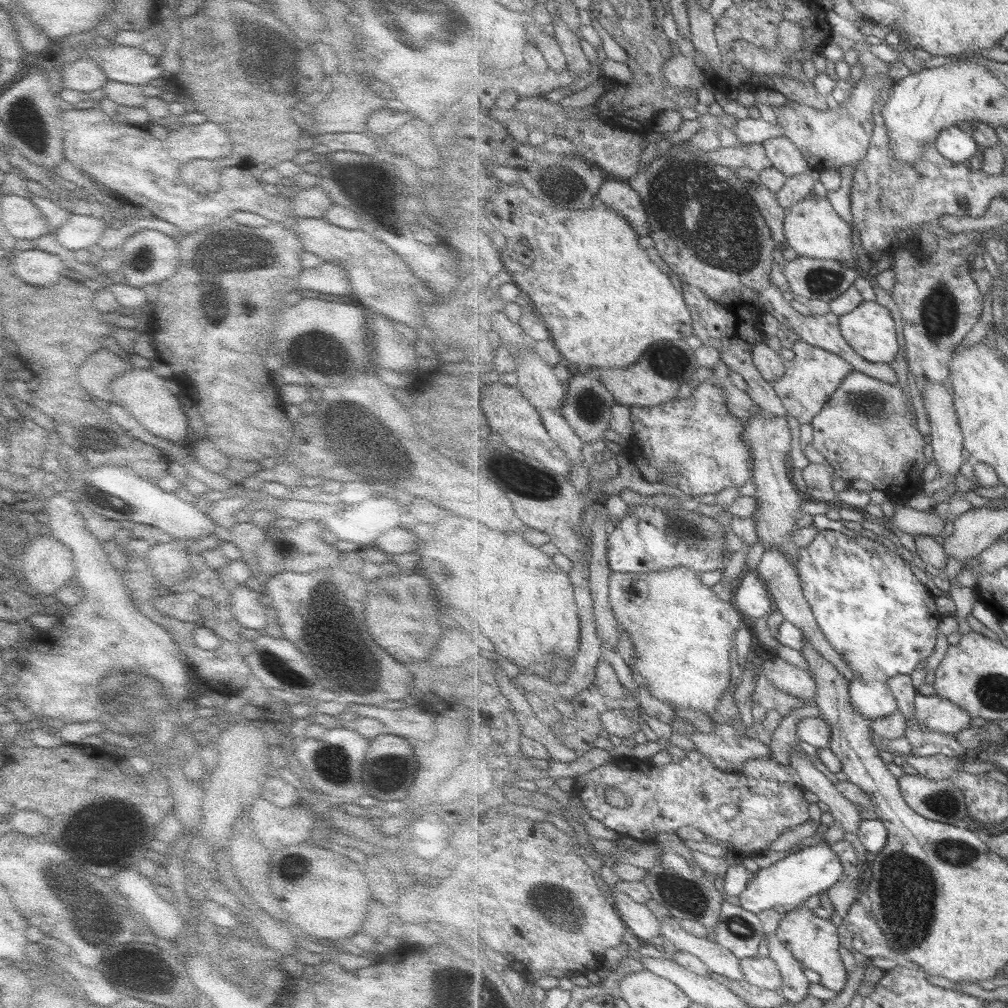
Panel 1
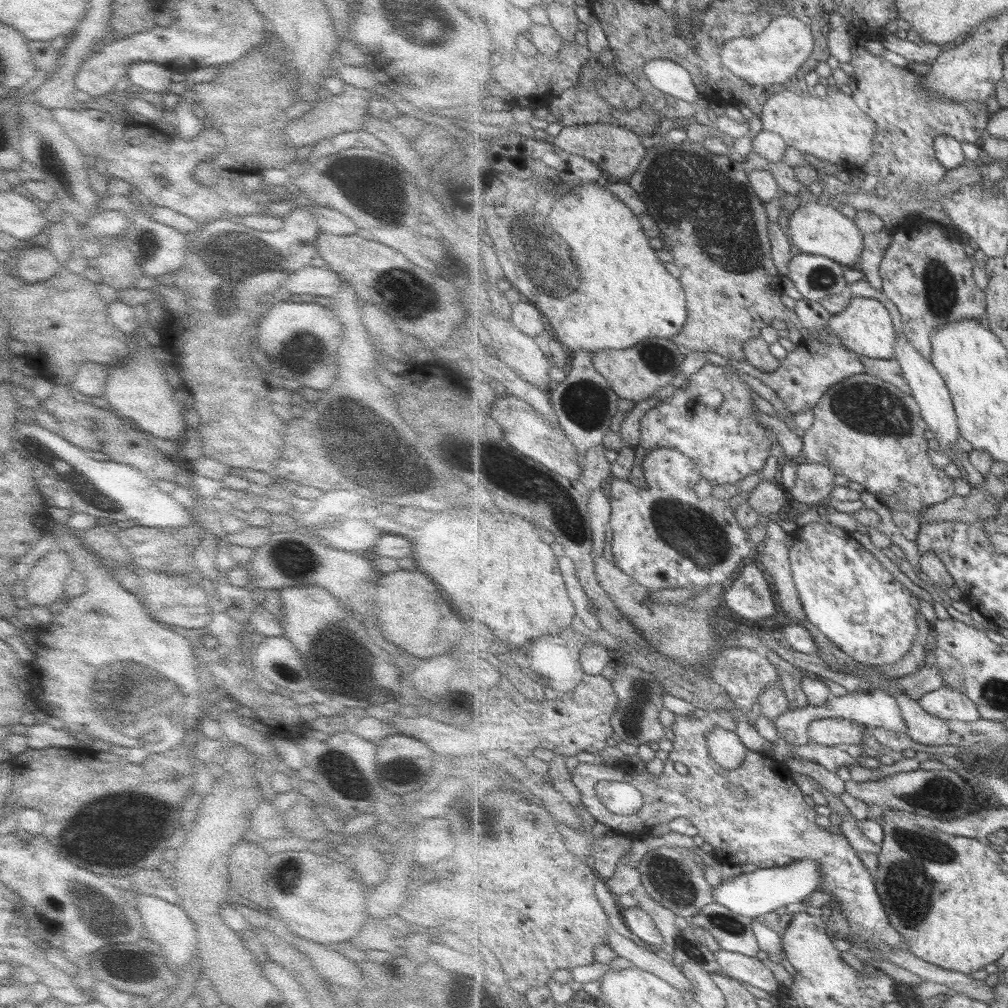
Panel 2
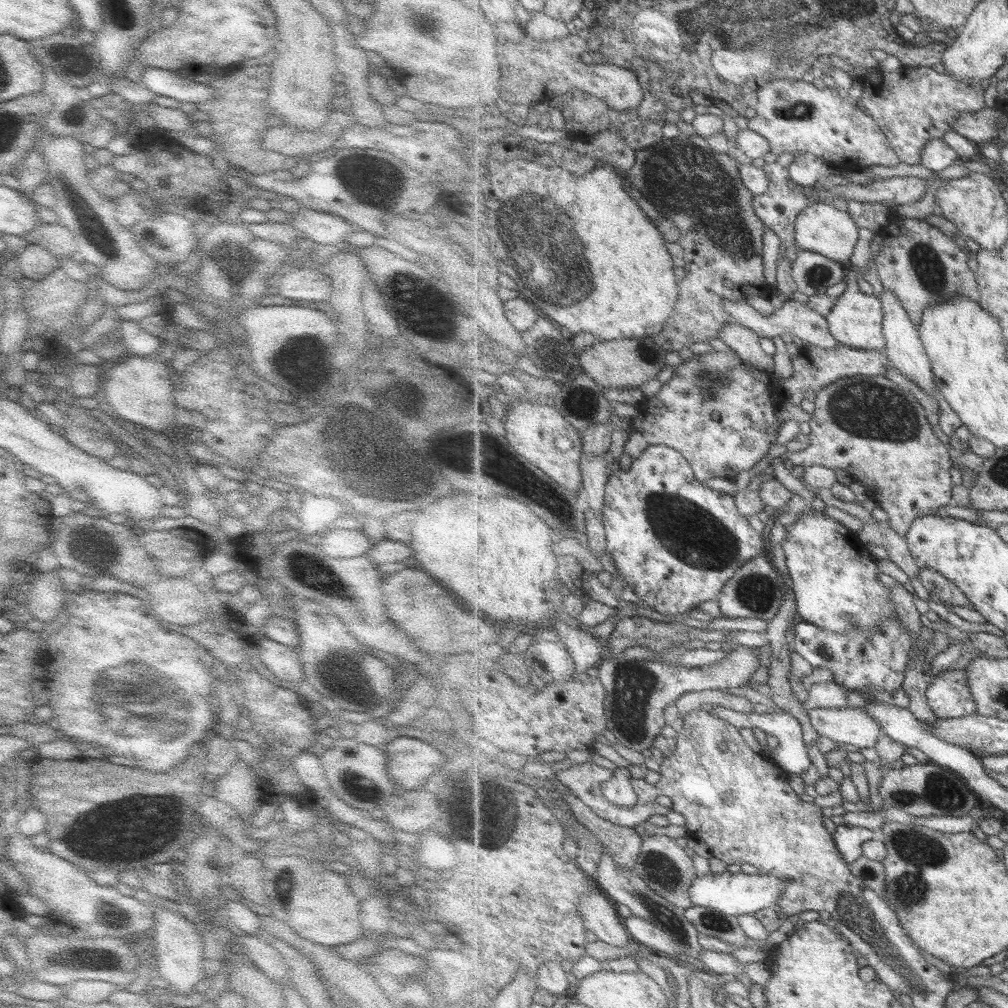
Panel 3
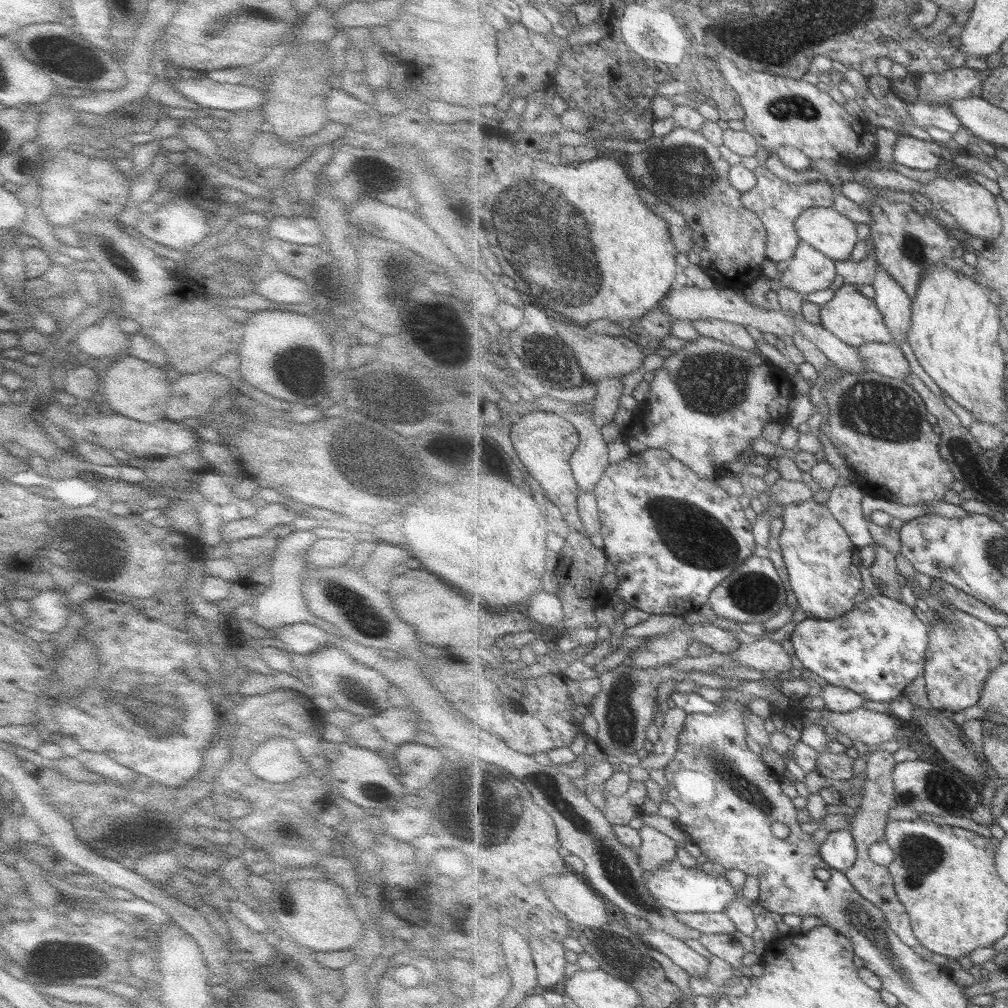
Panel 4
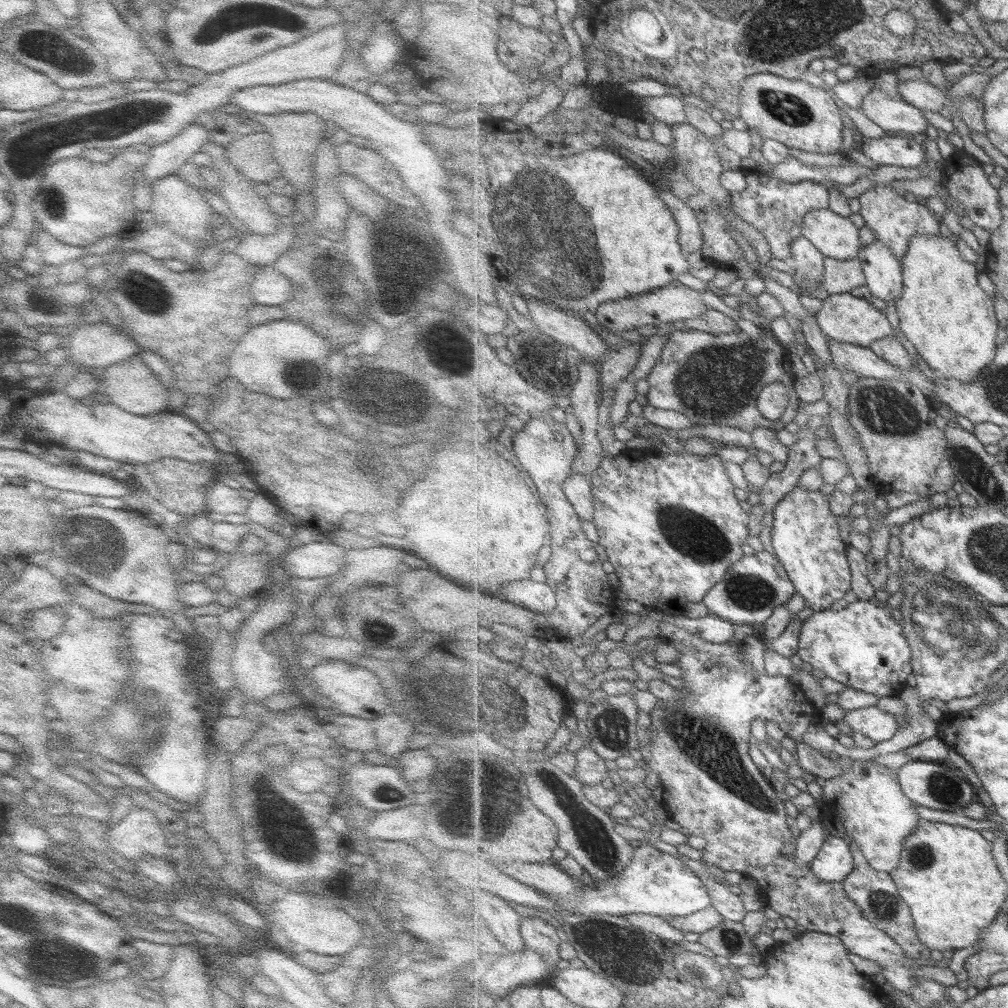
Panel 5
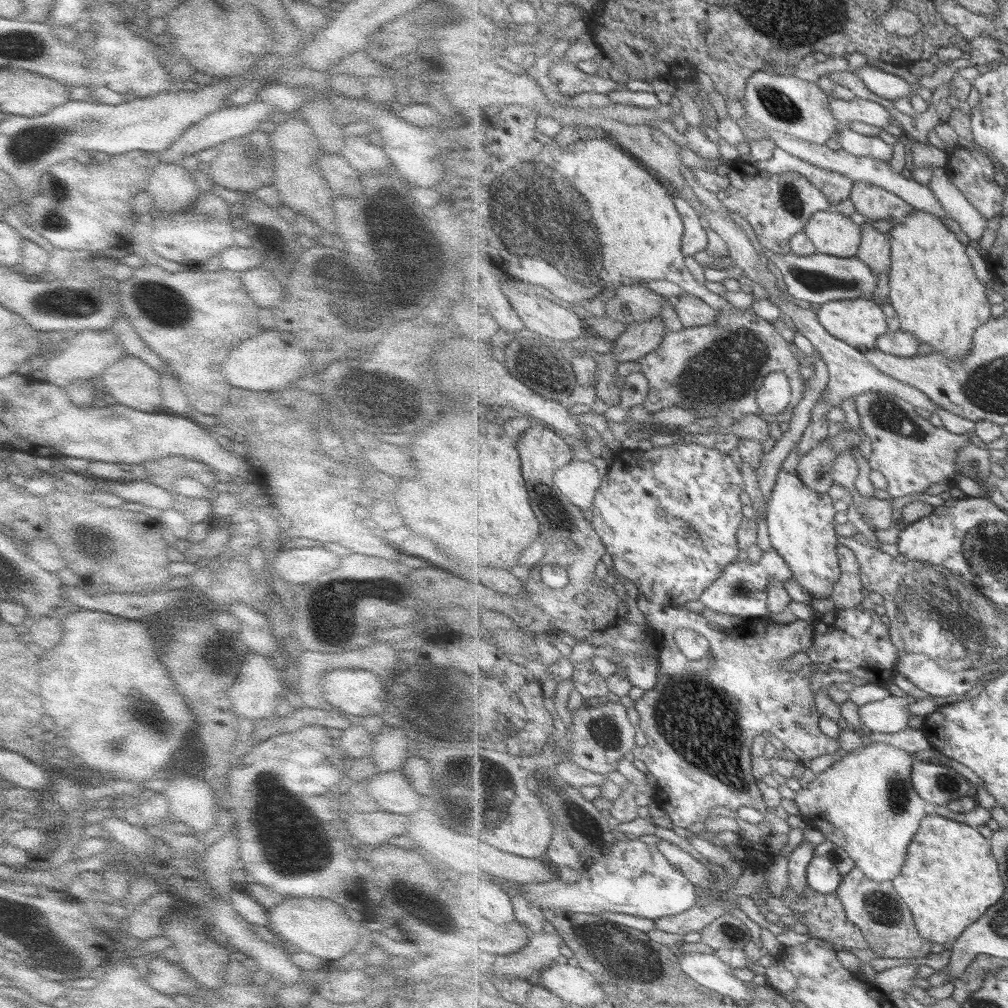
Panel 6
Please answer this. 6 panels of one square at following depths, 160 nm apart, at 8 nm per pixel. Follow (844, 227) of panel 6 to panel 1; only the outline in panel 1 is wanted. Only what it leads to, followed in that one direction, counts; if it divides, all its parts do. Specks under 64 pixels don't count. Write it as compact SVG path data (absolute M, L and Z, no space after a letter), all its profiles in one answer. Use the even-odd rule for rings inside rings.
M813 196L800 200L786 211L784 233L797 256L836 260L848 265L853 262L852 258L857 258L853 228L835 212L827 197Z

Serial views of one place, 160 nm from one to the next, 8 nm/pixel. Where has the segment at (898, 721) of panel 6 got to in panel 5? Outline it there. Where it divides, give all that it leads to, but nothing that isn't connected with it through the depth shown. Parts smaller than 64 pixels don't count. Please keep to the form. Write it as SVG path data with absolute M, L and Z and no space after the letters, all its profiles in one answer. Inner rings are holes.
M876 705L846 712L843 719L853 731L875 743L891 740L900 728L896 715L885 712Z

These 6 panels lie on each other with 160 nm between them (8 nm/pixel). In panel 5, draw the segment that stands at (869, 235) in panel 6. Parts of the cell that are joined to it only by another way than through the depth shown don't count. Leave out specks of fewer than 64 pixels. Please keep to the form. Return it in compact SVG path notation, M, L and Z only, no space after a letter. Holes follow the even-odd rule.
M878 240L860 250L866 287L873 297L887 304L895 304L903 295L904 268L890 248Z

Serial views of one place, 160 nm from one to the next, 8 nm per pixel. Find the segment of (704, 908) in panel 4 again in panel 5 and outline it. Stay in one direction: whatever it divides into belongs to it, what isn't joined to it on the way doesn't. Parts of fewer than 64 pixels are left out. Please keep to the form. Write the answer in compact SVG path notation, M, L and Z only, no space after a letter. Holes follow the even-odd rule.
M643 842L636 848L631 864L607 882L584 881L578 900L577 914L612 914L627 916L631 913L652 914L667 918L689 916L712 906L706 882L694 873L679 856L663 853L652 844Z

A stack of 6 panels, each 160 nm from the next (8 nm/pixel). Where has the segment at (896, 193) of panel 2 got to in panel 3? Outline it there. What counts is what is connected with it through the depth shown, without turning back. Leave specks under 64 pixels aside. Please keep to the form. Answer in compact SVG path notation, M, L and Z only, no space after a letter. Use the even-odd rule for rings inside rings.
M879 65L871 75L858 80L863 90L859 98L861 106L877 119L903 164L920 164L921 155L930 141L942 139L947 132L954 130L953 124L960 116L985 108L985 92L979 81L961 82L933 68L902 65L900 69L885 74Z

